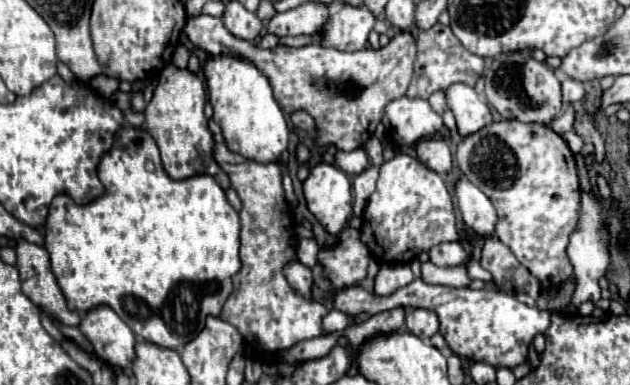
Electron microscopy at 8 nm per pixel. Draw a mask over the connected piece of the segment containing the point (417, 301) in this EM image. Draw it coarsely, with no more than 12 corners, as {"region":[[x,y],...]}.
{"region":[[415,279],[387,297],[349,287],[353,325],[397,307],[435,311],[451,351],[517,367],[551,313],[499,289]]}

